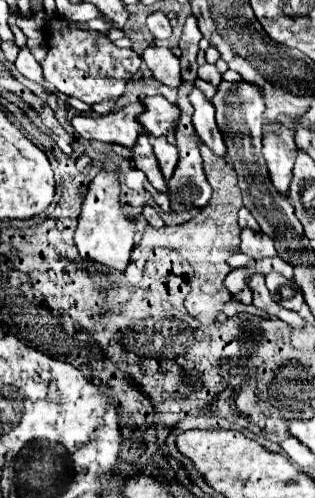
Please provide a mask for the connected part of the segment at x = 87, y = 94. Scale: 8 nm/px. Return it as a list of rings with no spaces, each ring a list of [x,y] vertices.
[[[60,16],[48,20],[46,42],[48,54],[42,62],[44,78],[62,94],[74,96],[90,106],[118,98],[124,92],[126,82],[140,72],[142,60],[134,50],[120,50],[104,34],[84,32],[78,28],[76,22],[66,22]]]

